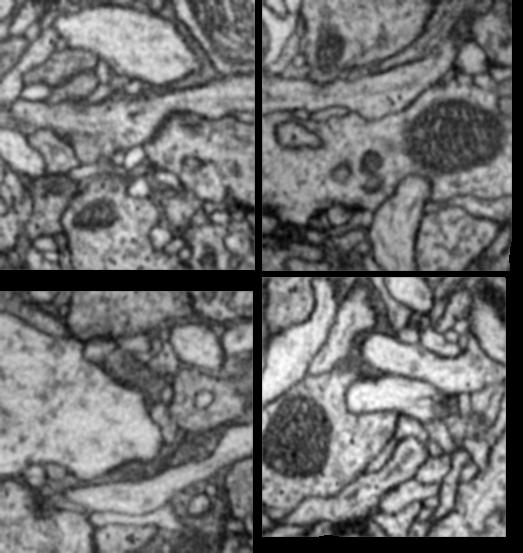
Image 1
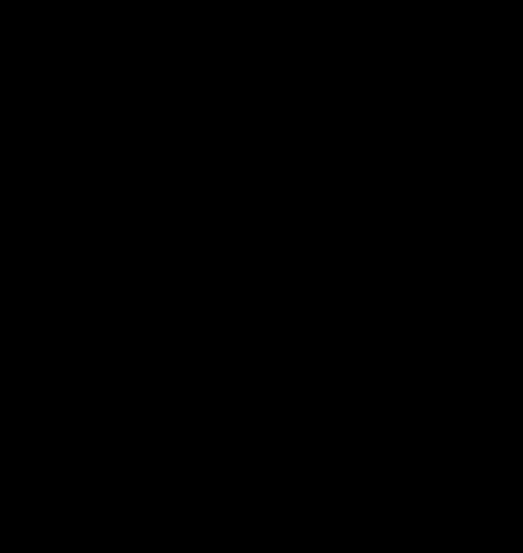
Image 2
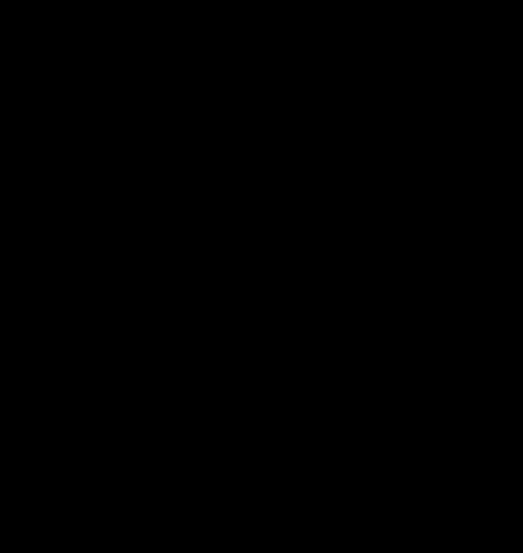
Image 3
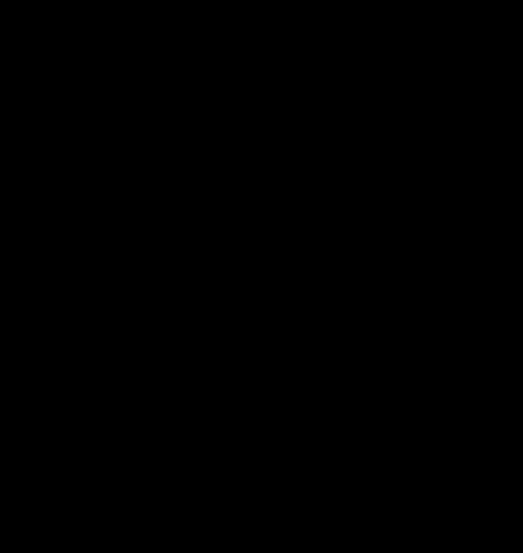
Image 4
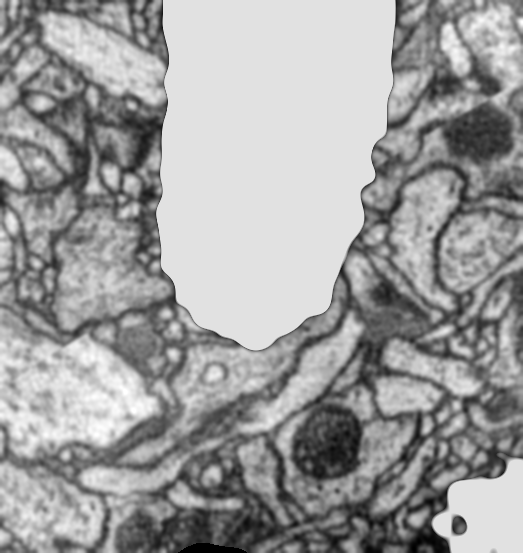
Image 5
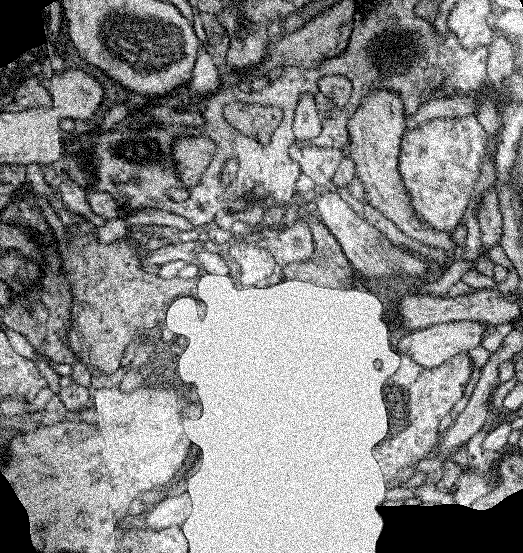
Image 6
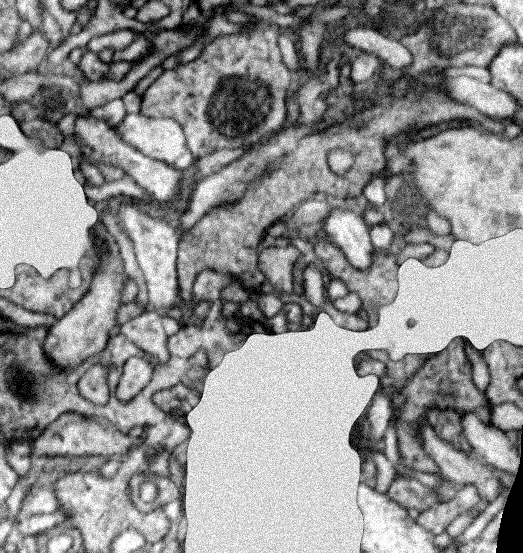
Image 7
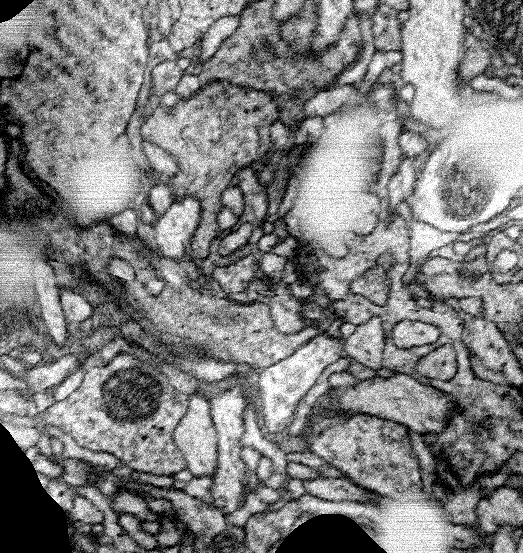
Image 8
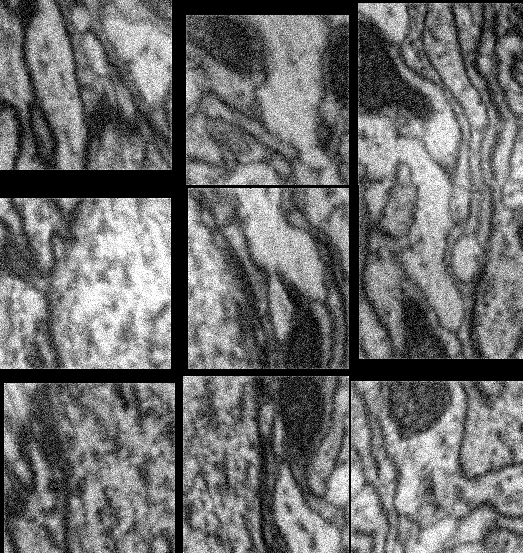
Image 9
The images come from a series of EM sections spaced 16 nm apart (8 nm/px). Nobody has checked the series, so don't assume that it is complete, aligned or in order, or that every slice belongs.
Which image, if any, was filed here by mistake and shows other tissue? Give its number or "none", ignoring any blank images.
9

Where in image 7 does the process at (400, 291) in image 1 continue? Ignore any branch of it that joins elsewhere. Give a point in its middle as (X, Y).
(83, 331)

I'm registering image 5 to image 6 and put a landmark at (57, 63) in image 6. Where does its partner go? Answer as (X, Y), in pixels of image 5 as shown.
(144, 39)

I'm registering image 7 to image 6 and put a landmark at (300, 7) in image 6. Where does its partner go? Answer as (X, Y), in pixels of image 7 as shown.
(78, 472)

